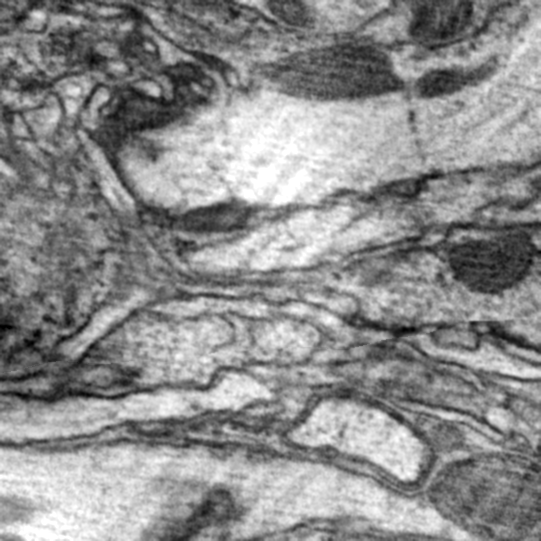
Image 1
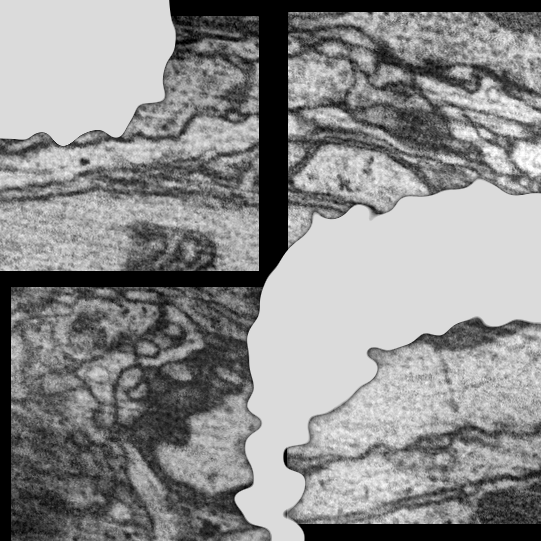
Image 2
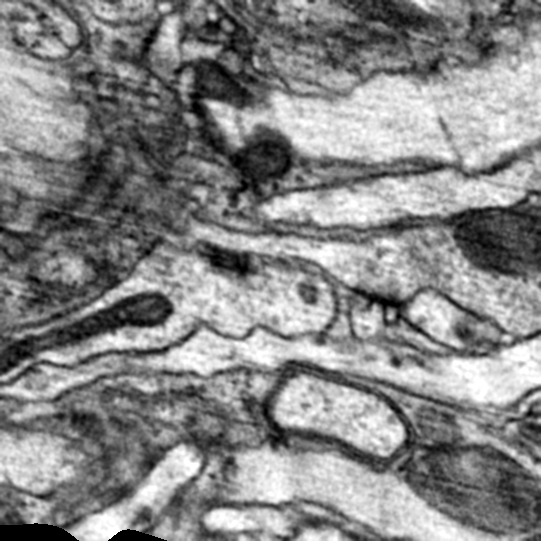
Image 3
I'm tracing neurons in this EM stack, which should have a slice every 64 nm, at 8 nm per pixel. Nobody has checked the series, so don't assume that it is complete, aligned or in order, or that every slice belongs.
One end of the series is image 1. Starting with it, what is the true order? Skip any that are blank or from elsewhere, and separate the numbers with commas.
1, 2, 3

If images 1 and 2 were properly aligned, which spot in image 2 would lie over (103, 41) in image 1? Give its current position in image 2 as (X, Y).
(130, 325)

